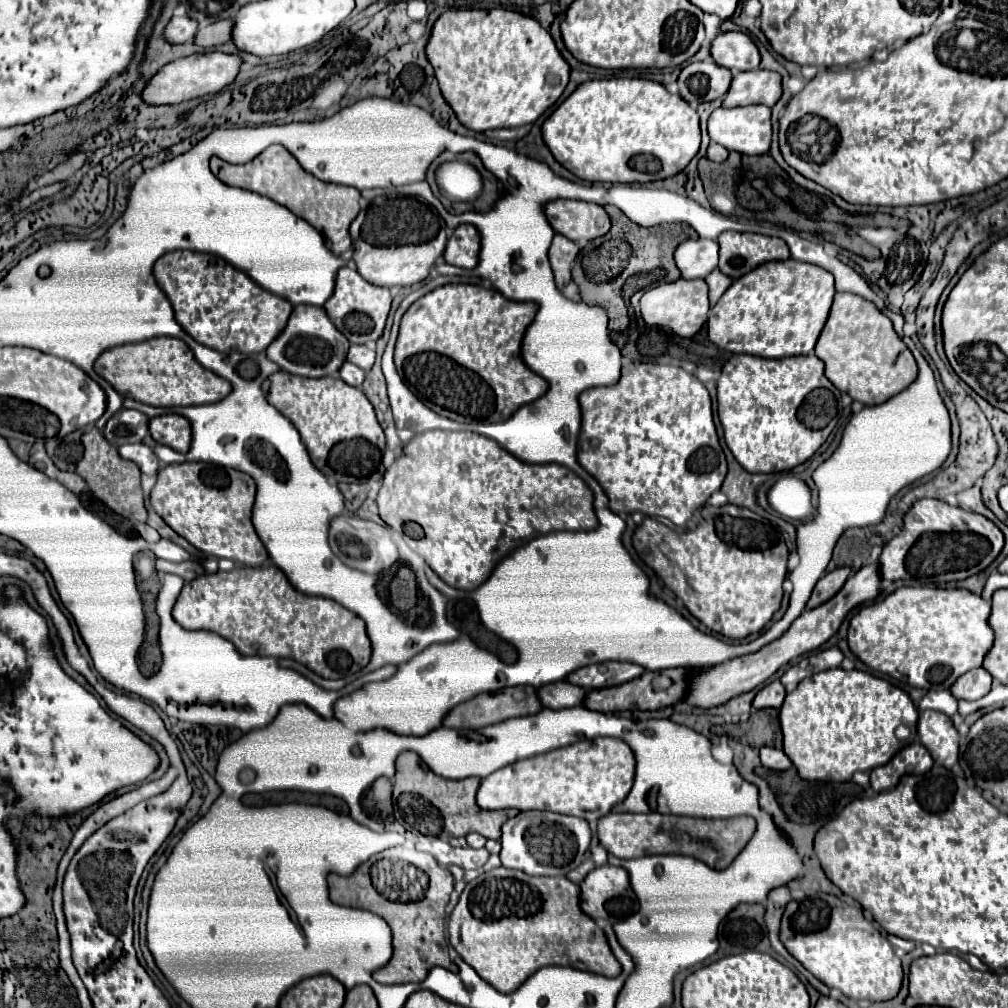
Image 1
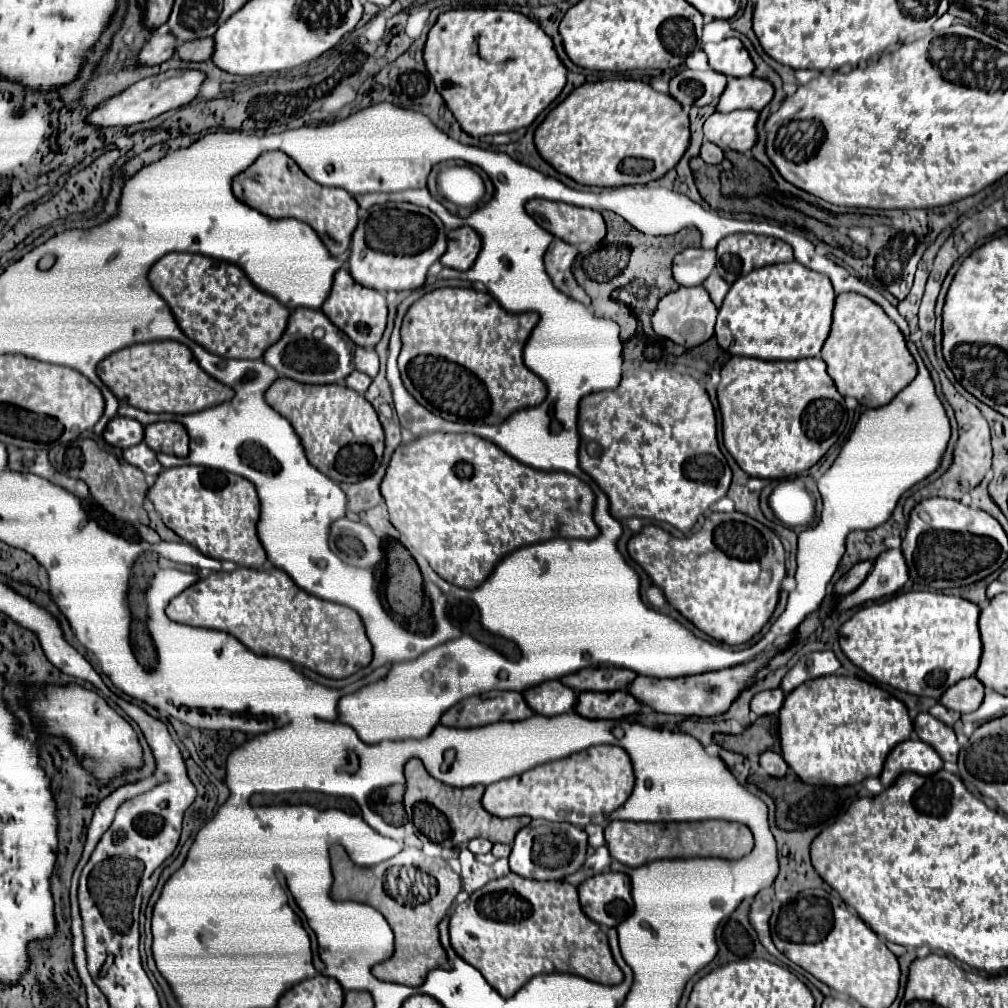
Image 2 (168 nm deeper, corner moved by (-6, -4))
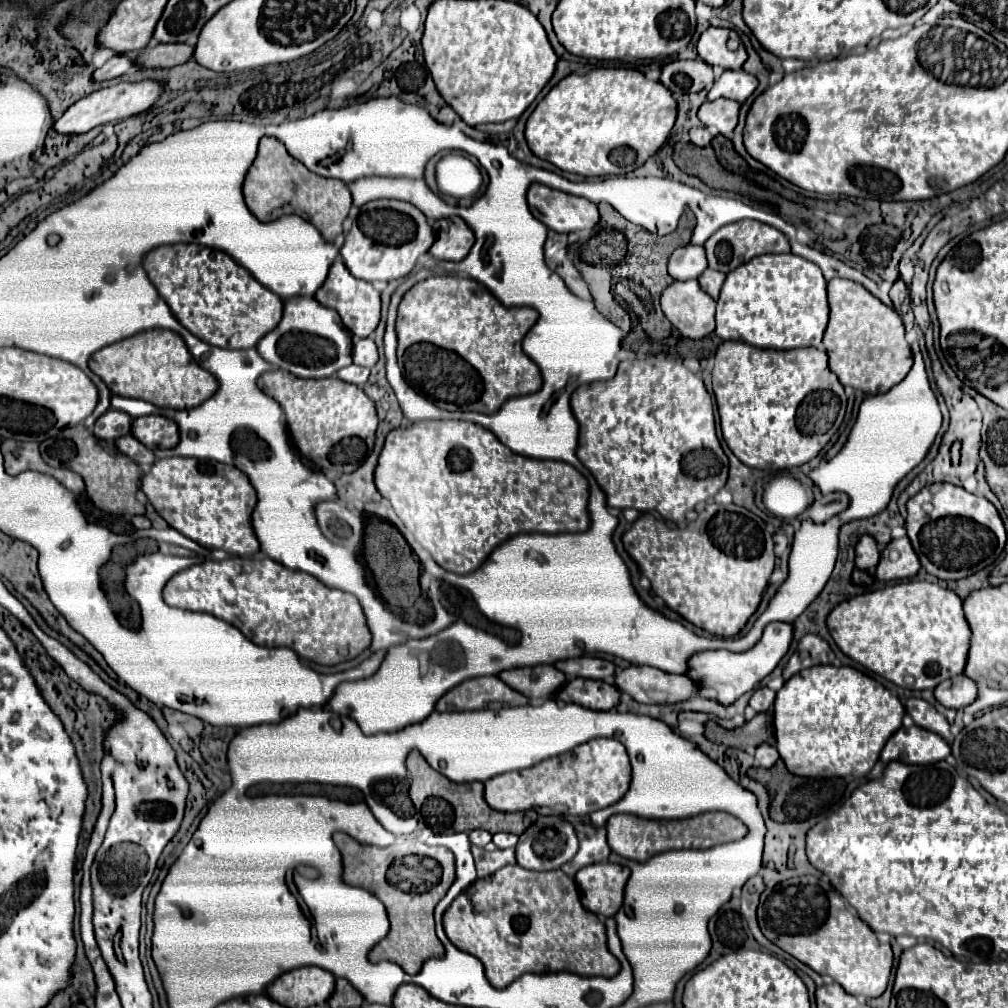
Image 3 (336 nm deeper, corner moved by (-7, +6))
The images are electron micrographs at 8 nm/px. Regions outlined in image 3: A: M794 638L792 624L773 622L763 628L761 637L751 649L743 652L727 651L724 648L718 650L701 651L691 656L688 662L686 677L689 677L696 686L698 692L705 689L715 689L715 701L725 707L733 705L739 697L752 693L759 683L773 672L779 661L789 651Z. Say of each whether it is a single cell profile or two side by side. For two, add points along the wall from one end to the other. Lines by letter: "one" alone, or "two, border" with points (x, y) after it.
A: one

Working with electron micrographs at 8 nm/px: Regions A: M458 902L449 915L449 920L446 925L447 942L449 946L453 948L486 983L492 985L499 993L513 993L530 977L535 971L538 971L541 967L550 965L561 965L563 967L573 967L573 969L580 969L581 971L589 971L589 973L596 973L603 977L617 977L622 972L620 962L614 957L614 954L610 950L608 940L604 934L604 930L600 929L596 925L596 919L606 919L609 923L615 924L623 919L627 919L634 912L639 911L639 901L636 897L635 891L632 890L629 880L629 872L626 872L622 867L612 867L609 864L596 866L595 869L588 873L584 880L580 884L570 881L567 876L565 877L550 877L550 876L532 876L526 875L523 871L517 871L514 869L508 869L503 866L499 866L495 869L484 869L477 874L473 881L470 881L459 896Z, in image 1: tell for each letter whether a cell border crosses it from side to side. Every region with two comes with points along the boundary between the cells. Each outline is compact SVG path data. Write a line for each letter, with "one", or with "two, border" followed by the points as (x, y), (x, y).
A: two, border (579, 884), (579, 907), (593, 920)

